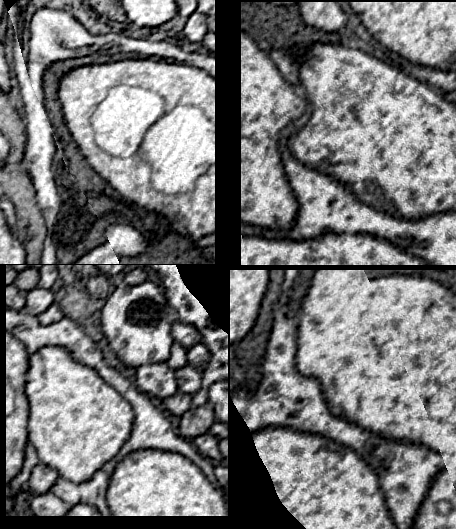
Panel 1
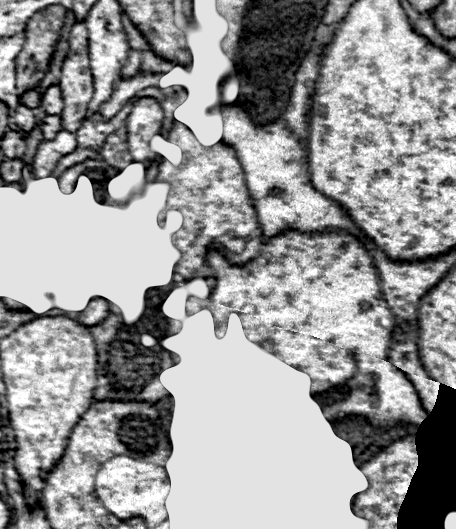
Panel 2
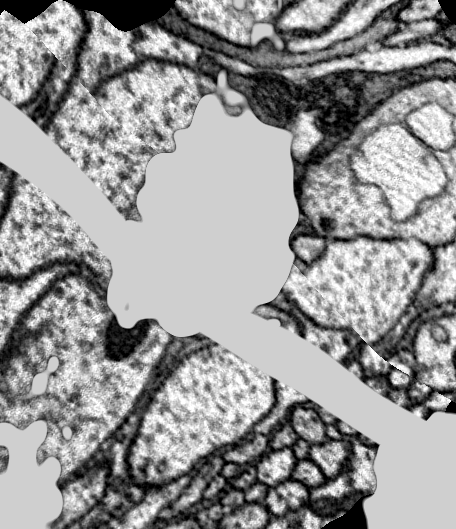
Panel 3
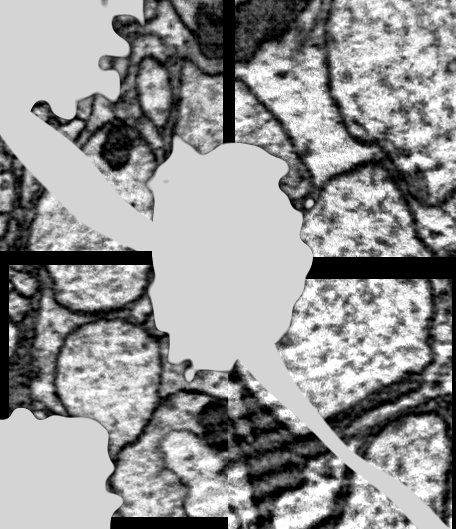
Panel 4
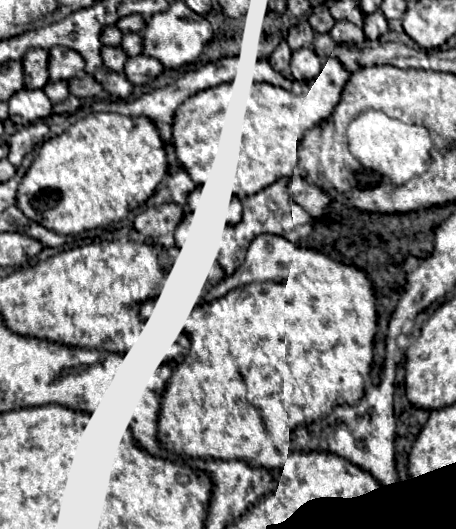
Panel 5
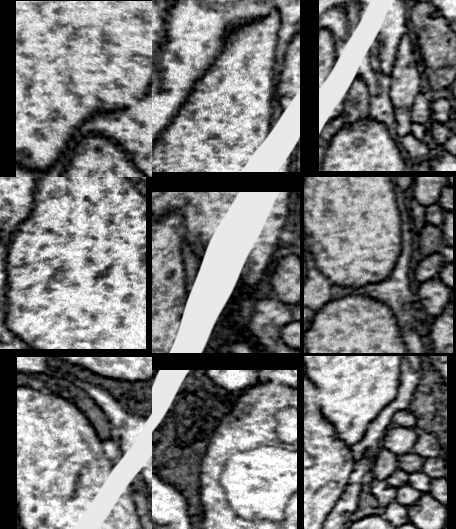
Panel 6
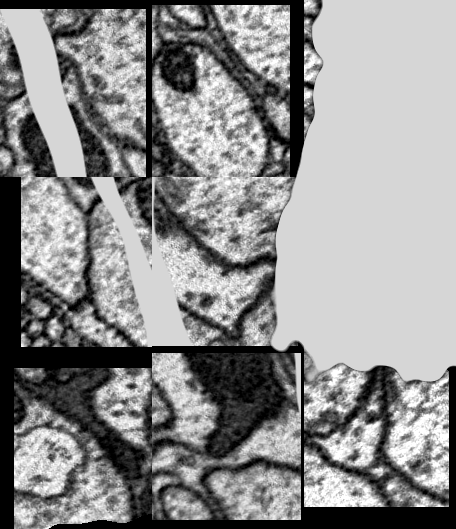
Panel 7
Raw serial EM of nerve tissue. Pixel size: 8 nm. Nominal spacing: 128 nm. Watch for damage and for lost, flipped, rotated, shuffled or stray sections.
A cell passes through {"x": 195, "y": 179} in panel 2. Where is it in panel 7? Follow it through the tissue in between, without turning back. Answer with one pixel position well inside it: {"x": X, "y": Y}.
{"x": 262, "y": 14}

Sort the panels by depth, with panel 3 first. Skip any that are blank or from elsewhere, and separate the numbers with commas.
3, 1, 6, 5, 4, 7, 2

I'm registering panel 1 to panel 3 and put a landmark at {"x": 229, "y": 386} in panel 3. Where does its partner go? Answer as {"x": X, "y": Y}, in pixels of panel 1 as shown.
{"x": 166, "y": 511}

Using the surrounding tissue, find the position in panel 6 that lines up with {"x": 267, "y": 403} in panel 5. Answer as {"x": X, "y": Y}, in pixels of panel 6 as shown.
{"x": 73, "y": 271}

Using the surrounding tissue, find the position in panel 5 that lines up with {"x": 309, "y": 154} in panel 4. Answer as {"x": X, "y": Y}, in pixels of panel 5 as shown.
{"x": 118, "y": 351}

